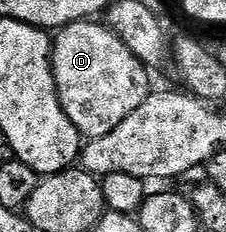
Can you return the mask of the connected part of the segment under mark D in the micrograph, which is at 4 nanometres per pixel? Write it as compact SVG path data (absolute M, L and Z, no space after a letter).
M83 19L57 30L50 55L60 107L64 107L64 115L72 119L86 139L116 131L152 92L147 66L124 47L113 31L98 23L94 19Z

